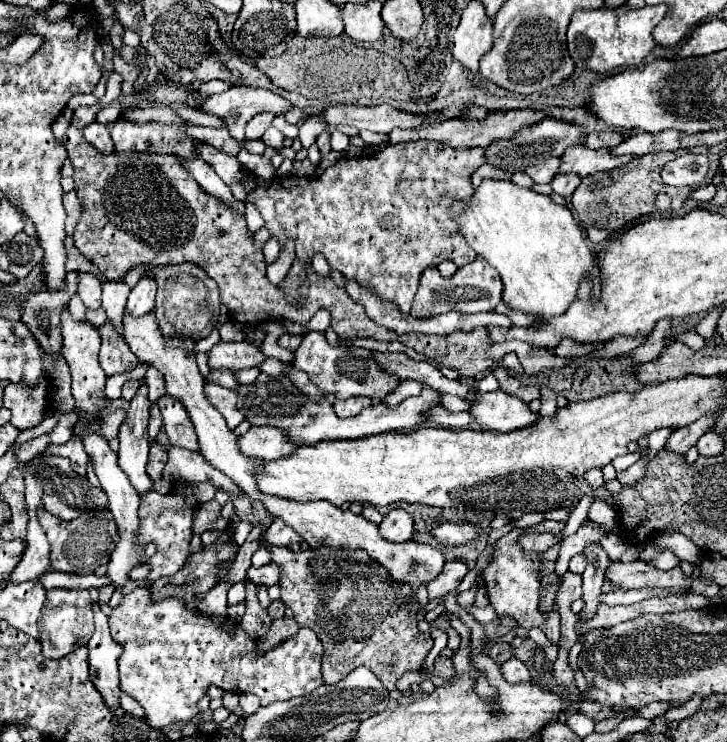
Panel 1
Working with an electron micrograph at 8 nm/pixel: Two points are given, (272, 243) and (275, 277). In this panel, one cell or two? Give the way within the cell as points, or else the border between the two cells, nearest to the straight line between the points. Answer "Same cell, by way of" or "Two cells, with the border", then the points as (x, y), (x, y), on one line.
Two cells, with the border (268, 266), (271, 265), (271, 263), (273, 263), (273, 261), (275, 261), (277, 257), (279, 257), (279, 253), (281, 253), (282, 246)

